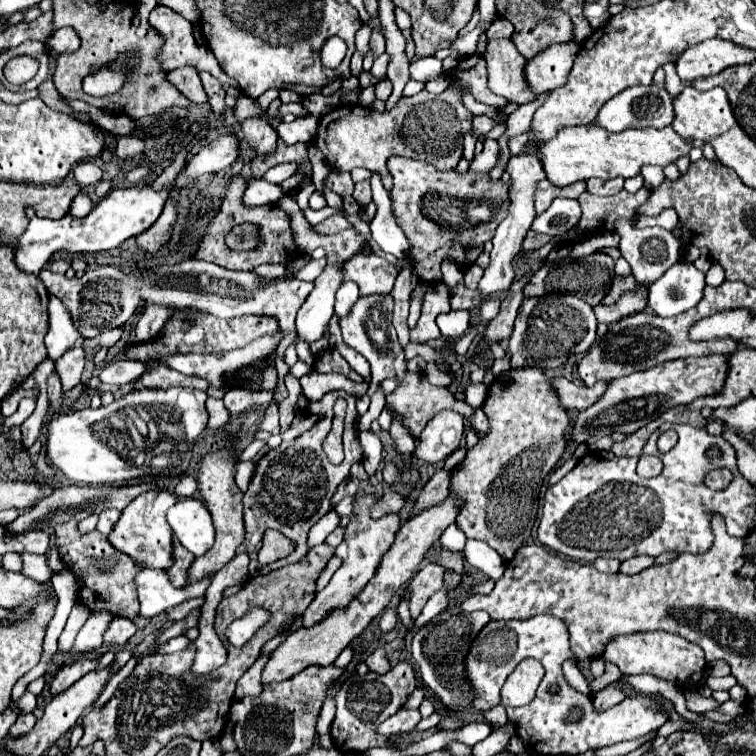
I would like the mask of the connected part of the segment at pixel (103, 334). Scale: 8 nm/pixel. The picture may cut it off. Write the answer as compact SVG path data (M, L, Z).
M122 327L109 330L106 329L106 331L101 331L96 337L87 339L84 346L88 348L94 348L98 346L106 346L107 348L110 348L120 340L122 332Z

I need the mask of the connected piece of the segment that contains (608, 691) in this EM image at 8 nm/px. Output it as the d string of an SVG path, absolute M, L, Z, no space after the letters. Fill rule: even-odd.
M606 687L606 689L592 695L592 705L596 711L602 713L602 711L618 705L622 699L624 699L624 693L618 687Z

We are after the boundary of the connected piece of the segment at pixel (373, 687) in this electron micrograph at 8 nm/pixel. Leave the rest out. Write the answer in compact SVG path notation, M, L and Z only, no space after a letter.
M408 663L394 665L388 673L378 675L368 671L366 675L342 675L340 687L336 693L336 717L332 721L330 735L338 751L366 751L370 747L386 747L390 741L386 737L376 735L376 725L396 713L406 697L416 687L414 669Z

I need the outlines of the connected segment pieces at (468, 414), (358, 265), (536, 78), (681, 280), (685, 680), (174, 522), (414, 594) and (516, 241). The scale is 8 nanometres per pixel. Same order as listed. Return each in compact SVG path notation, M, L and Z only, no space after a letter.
M408 373L408 381L398 385L396 391L388 395L388 407L394 409L402 417L402 423L418 437L428 419L432 419L438 411L452 409L464 415L471 425L474 409L466 401L456 401L454 395L444 387L434 387L426 381L426 375Z
M356 255L342 271L342 281L354 281L360 287L360 297L384 295L394 287L398 271L378 255Z
M566 41L552 43L546 49L538 51L532 59L526 61L524 67L528 87L538 95L564 85L579 49L580 45L576 41Z
M680 261L674 267L670 267L658 283L652 283L648 287L648 305L656 315L662 317L674 317L690 307L694 307L702 299L702 289L704 289L704 273L694 267L694 263Z
M634 633L628 637L616 637L616 641L608 643L608 649L604 649L602 657L606 661L612 661L620 667L620 671L630 673L630 675L654 675L660 677L664 681L674 683L676 687L680 687L682 691L688 691L692 685L690 677L694 673L702 673L708 667L708 661L704 659L704 651L686 641L680 635L672 635L672 633Z
M182 497L168 509L168 523L178 541L196 557L204 555L214 543L212 517L204 501Z
M428 563L424 565L418 575L404 587L404 593L400 595L402 601L408 601L410 607L410 615L412 619L416 619L420 615L420 611L424 609L426 601L442 589L444 585L444 575L446 575L446 567L440 563Z
M522 153L522 155L514 155L510 157L510 161L506 163L506 169L504 173L510 175L510 191L508 191L508 197L510 197L510 207L508 207L508 215L506 219L498 225L496 229L496 235L492 239L494 247L490 251L490 265L486 267L484 271L484 277L480 279L480 285L478 289L482 291L482 295L490 295L494 291L508 291L510 289L510 283L512 283L512 277L514 277L514 271L512 271L512 259L520 253L522 249L522 239L526 237L526 231L530 229L534 217L536 217L536 211L534 211L534 193L536 193L536 187L542 179L546 179L544 175L544 167L540 163L540 157L534 153Z

